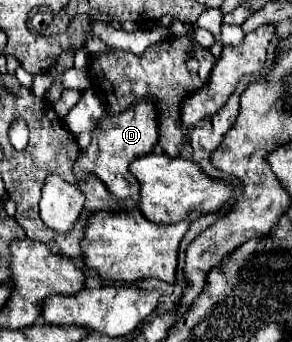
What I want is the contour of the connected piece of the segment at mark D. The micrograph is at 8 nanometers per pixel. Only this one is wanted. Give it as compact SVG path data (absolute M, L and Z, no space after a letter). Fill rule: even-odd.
M140 100L116 116L104 116L98 128L92 132L90 146L80 154L80 158L74 164L78 186L88 176L94 176L108 188L108 192L114 198L138 200L138 182L128 172L128 166L134 158L150 154L156 142L158 142L158 122L156 122L156 106L152 102ZM126 180L130 180L132 186L126 186Z

